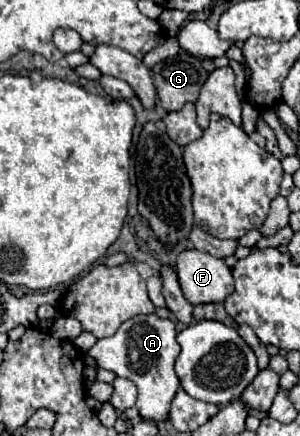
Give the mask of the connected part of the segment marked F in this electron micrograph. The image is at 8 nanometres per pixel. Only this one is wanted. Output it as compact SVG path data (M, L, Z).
M184 250L176 260L176 274L190 304L222 302L232 294L234 278L224 260L200 250Z

